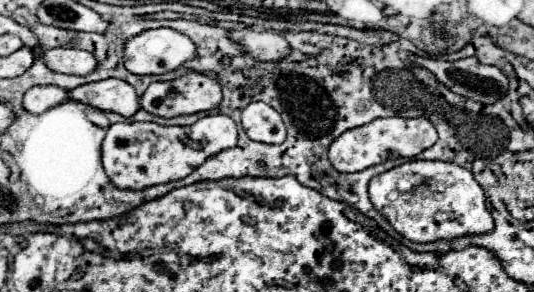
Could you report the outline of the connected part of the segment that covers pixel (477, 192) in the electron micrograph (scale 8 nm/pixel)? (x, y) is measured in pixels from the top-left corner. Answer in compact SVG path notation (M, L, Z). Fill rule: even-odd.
M410 160L370 182L370 202L392 224L392 228L410 242L456 240L468 234L494 232L494 218L486 208L484 190L472 172L450 162Z

